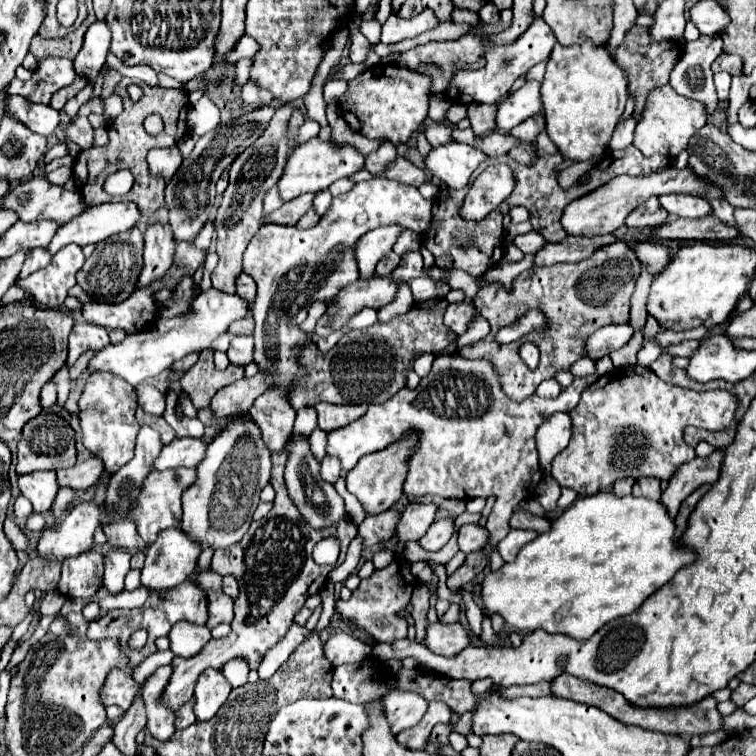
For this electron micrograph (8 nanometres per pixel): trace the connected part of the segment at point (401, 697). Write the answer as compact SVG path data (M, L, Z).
M391 691L381 699L383 713L391 727L391 733L397 735L405 729L411 729L427 711L425 699L409 693L409 691Z

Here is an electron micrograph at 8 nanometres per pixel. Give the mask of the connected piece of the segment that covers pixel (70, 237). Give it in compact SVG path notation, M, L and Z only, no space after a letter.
M101 203L93 205L81 215L75 215L71 221L61 225L47 245L47 251L55 255L69 243L87 245L99 243L115 233L129 231L139 221L139 209L135 203Z

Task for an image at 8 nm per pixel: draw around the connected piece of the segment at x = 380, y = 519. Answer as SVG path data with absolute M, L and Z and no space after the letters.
M393 509L379 515L365 517L365 521L359 525L359 535L363 537L363 545L369 547L383 539L391 539L395 533L397 521L399 521L399 515Z

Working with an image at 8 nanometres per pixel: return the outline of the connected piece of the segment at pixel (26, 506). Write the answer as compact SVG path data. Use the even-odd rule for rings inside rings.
M23 495L17 497L17 501L15 501L15 505L13 505L13 515L15 515L17 519L27 519L31 513L33 513L31 503L29 503Z

